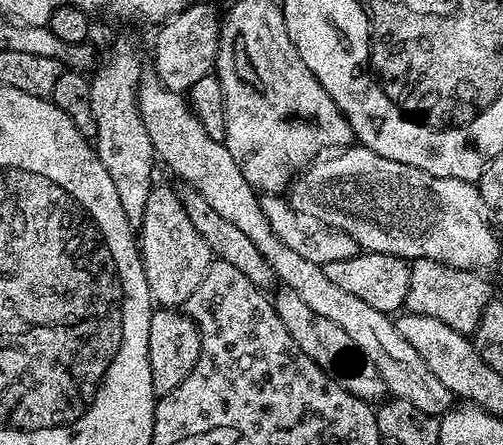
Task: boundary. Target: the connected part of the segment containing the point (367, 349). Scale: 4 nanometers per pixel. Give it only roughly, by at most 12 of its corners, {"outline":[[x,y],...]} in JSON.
{"outline":[[137,87],[154,155],[335,320],[388,393],[444,415],[455,395],[390,315],[287,248],[184,93]]}

